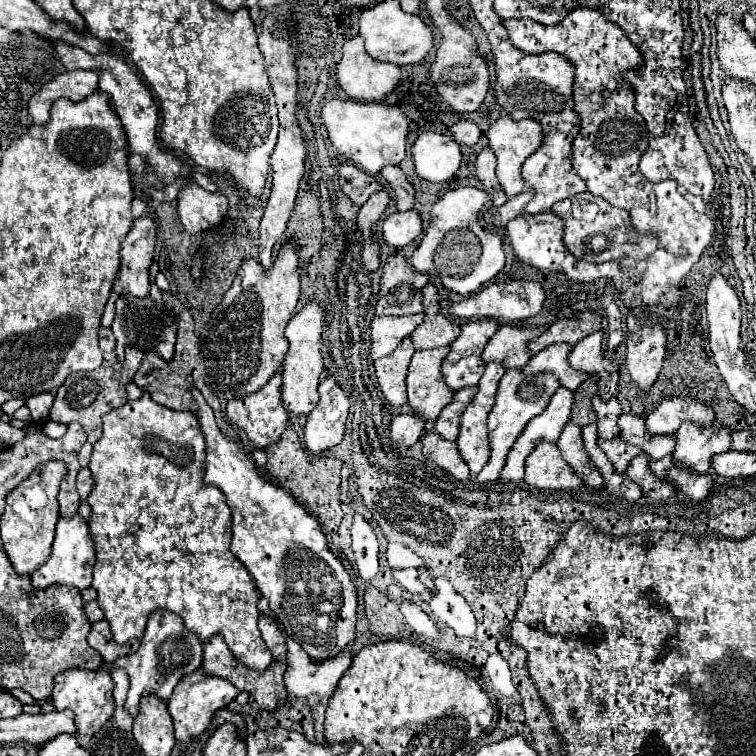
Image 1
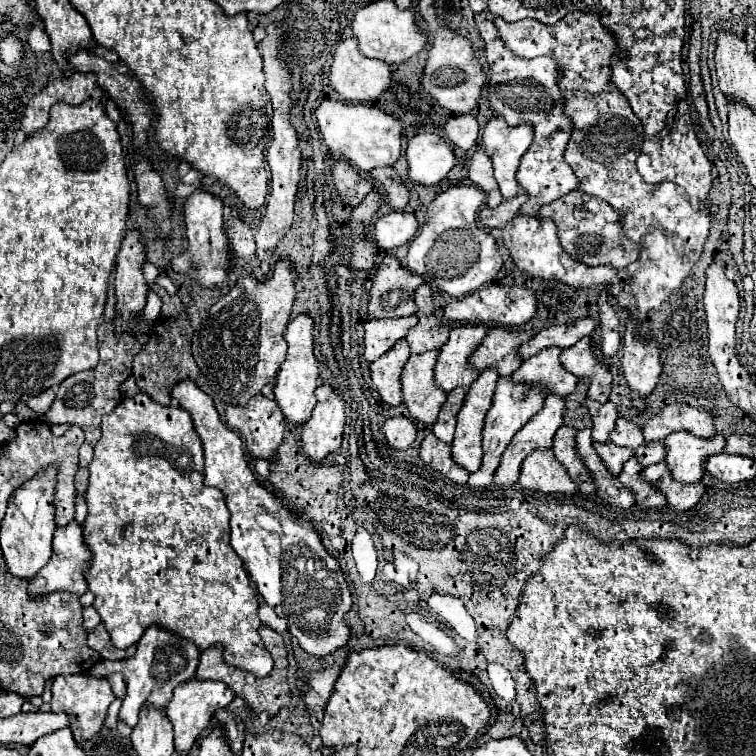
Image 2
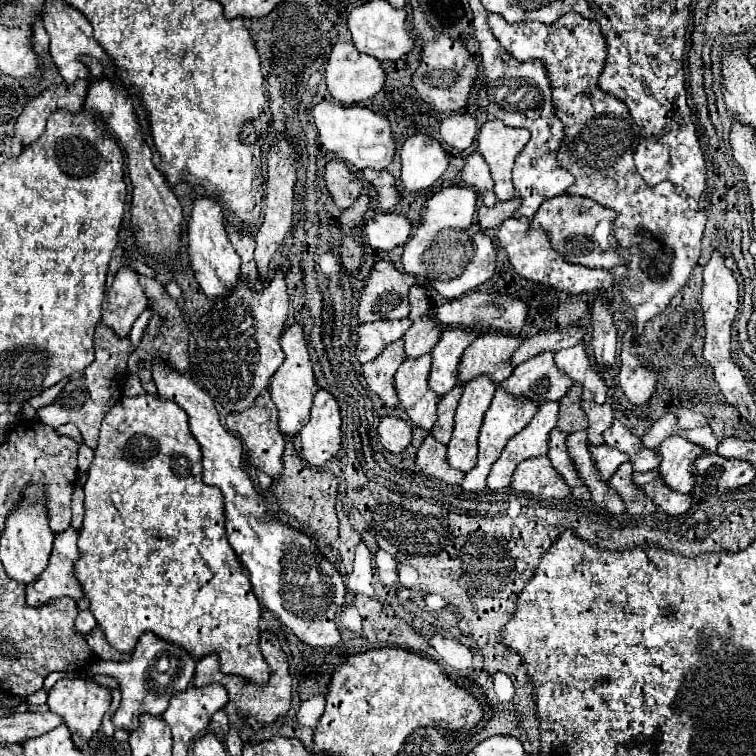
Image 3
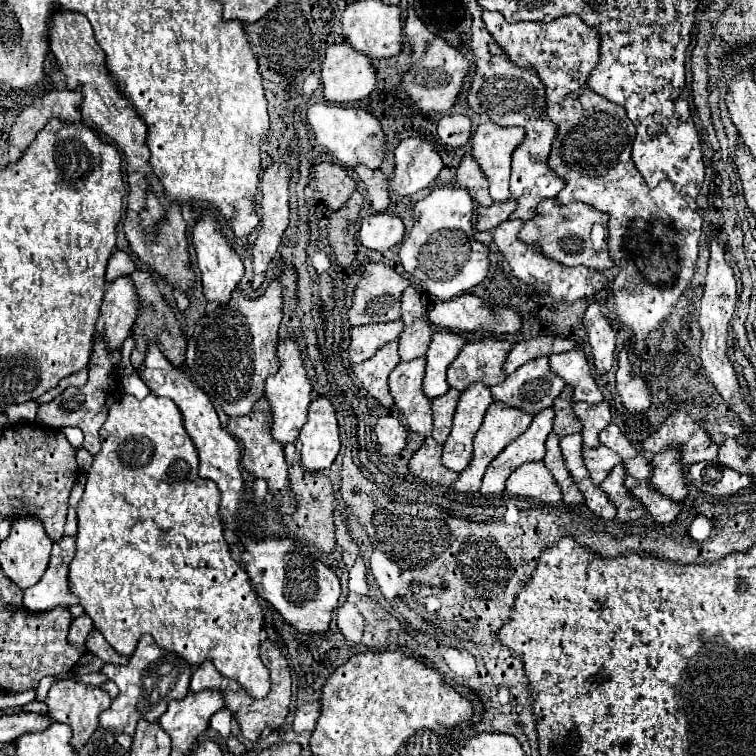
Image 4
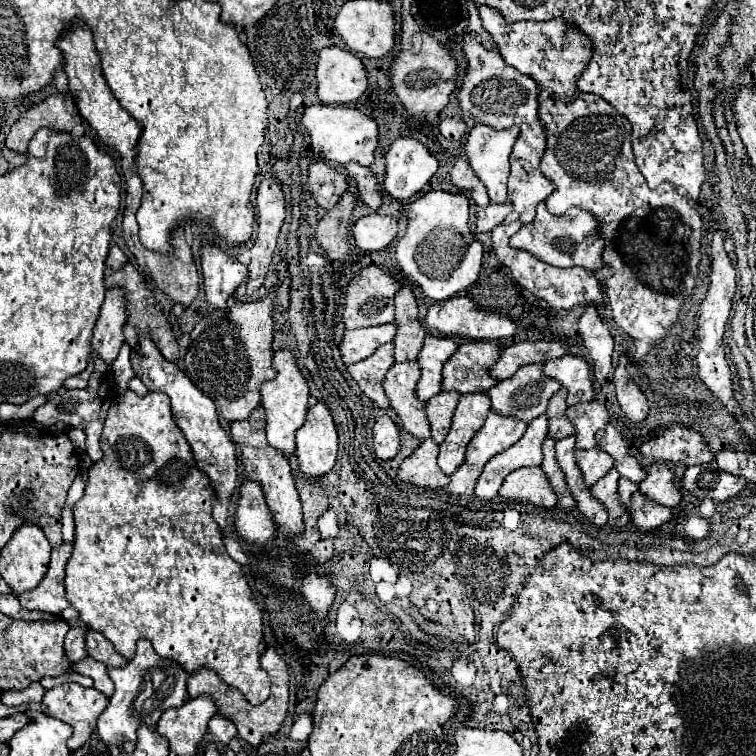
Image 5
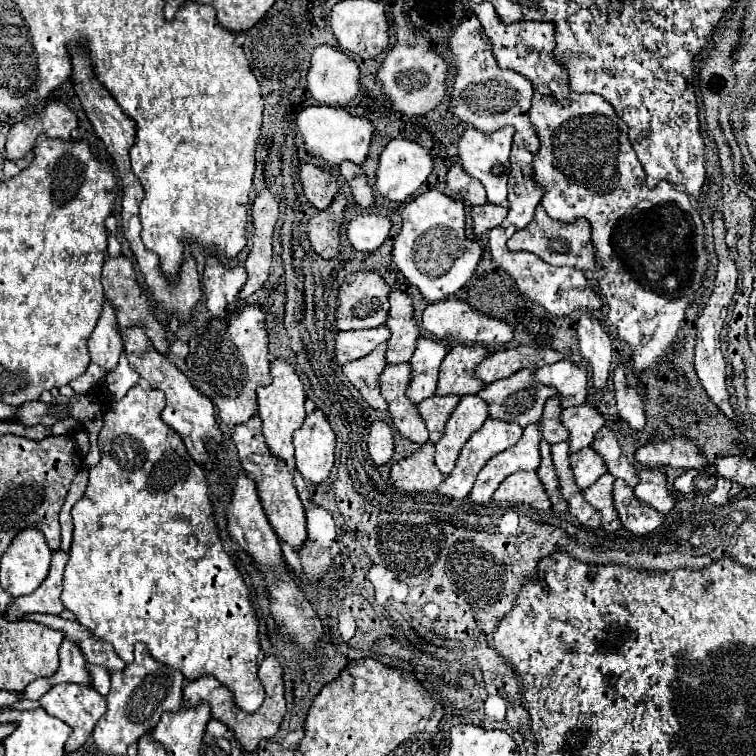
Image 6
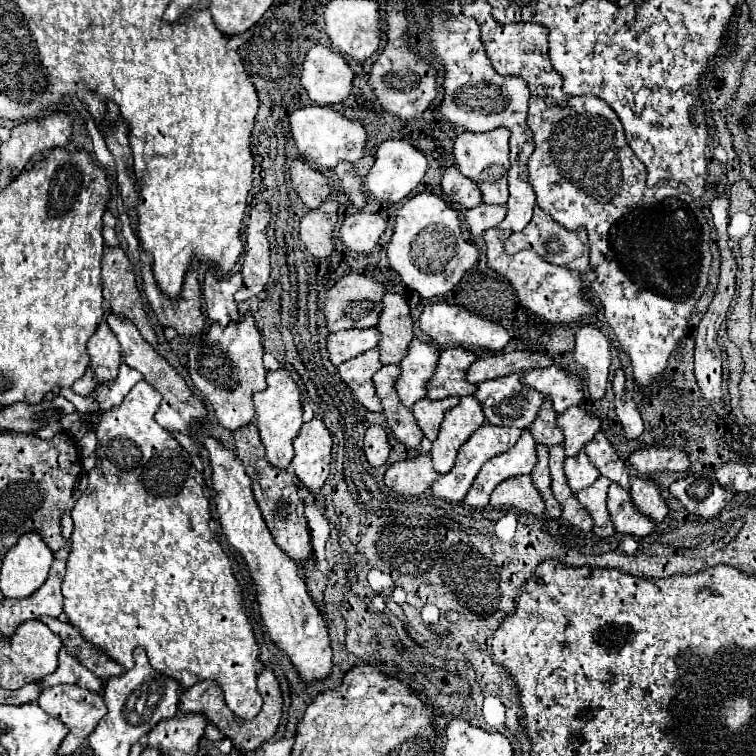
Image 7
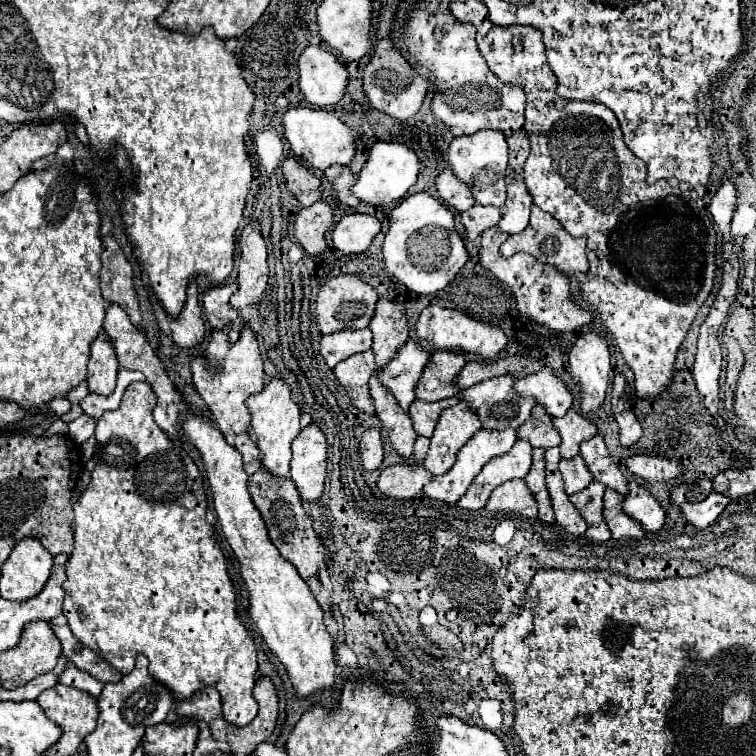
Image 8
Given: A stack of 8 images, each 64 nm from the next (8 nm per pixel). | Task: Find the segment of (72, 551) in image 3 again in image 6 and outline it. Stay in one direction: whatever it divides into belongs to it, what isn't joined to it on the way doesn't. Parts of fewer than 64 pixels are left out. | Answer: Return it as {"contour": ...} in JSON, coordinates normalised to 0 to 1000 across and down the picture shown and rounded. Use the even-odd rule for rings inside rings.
{"contour":[[[82,728],[71,730],[66,759],[56,770],[56,775],[50,775],[50,780],[45,786],[19,791],[11,799],[11,807],[5,810],[5,817],[11,823],[24,823],[34,812],[79,812],[85,807],[82,794],[79,794],[79,786],[82,786],[79,772],[82,772],[82,759],[85,759],[87,741],[90,741],[87,730],[82,730]]]}

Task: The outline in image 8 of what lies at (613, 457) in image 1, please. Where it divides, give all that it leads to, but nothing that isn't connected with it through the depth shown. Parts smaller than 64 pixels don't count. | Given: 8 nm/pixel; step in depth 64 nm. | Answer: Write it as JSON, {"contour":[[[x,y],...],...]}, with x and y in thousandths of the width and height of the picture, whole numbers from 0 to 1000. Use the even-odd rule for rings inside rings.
{"contour":[[[759,603],[757,608],[741,608],[741,627],[746,635],[749,653],[762,653],[783,638],[780,624],[775,622],[775,614],[767,603]]]}

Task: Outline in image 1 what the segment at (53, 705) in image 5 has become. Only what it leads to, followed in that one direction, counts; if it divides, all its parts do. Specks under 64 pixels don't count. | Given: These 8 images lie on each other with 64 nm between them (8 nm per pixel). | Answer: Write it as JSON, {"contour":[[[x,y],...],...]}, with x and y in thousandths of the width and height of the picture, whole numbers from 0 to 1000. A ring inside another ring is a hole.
{"contour":[[[87,886],[71,897],[69,931],[74,939],[95,939],[103,968],[111,974],[124,974],[138,955],[151,944],[151,921],[148,921],[148,897],[135,886]]]}

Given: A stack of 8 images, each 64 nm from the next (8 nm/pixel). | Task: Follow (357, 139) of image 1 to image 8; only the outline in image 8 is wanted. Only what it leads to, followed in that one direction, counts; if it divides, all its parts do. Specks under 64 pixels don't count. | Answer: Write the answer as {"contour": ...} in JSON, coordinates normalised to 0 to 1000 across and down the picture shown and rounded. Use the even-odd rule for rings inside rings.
{"contour":[[[384,143],[373,153],[376,180],[384,188],[384,196],[392,212],[410,217],[415,225],[431,225],[439,217],[460,217],[468,206],[468,185],[474,175],[463,172],[450,156],[431,146],[415,143]]]}

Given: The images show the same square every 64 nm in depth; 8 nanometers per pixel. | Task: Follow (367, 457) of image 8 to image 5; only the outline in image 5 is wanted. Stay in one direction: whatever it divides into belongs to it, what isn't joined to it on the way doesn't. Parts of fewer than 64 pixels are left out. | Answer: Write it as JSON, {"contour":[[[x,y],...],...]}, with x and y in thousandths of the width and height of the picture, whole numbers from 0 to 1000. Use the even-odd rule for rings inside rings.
{"contour":[[[505,550],[495,558],[492,587],[500,608],[516,608],[524,603],[529,593],[529,571],[526,571],[526,563],[513,550]]]}

